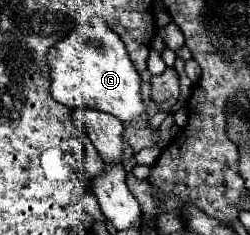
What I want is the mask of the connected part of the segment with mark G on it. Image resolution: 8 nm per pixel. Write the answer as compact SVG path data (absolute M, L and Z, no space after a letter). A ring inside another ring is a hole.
M103 18L79 24L47 54L51 68L51 96L69 108L95 108L117 116L123 124L145 120L147 108L141 96L141 78L129 60L123 40L107 28Z

